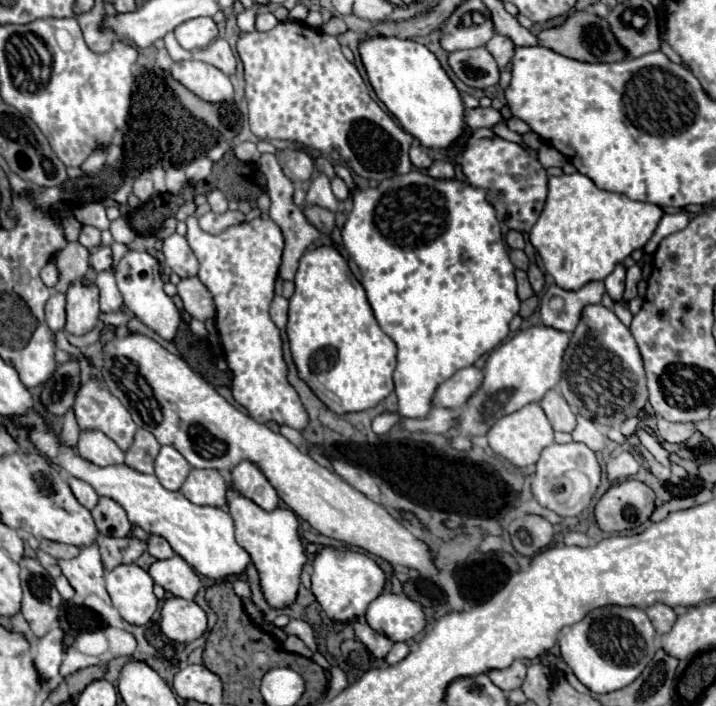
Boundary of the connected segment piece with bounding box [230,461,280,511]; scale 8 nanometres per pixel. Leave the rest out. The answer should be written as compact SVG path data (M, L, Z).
M240 461L232 469L230 479L232 479L230 483L234 489L238 489L248 499L258 503L262 509L266 509L266 511L276 509L280 497L278 497L276 489L272 487L272 483L268 483L268 477L260 471L260 467L256 467L256 463Z

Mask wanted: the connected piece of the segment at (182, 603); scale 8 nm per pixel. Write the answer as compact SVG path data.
M180 597L166 599L160 629L170 641L190 643L206 633L206 613L194 601Z

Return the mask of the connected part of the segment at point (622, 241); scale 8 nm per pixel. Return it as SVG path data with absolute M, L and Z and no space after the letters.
M560 175L548 181L546 207L530 231L530 241L544 261L544 271L556 285L574 291L590 281L606 279L632 251L644 249L662 215L664 211L654 203L602 191L586 175Z

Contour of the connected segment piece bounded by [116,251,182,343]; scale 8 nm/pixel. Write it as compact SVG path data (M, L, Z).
M128 251L118 267L116 267L116 281L118 281L118 289L122 293L124 305L128 307L128 311L132 311L148 329L152 329L160 339L164 339L166 343L172 343L176 333L178 333L178 325L182 319L180 309L174 305L172 297L168 297L162 289L162 281L160 281L160 271L158 271L158 261L150 255L150 253L140 253L140 251Z

